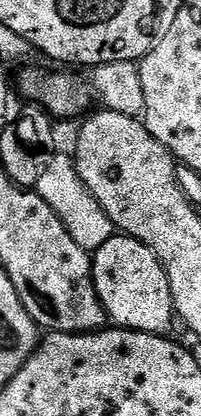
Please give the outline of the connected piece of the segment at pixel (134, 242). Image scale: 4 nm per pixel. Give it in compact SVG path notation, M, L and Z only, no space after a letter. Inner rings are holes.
M113 236L106 240L106 244L94 252L92 275L104 310L117 327L163 335L172 318L174 322L168 274L158 256L154 256L154 252L150 252L150 248L146 248L146 244L136 238Z

